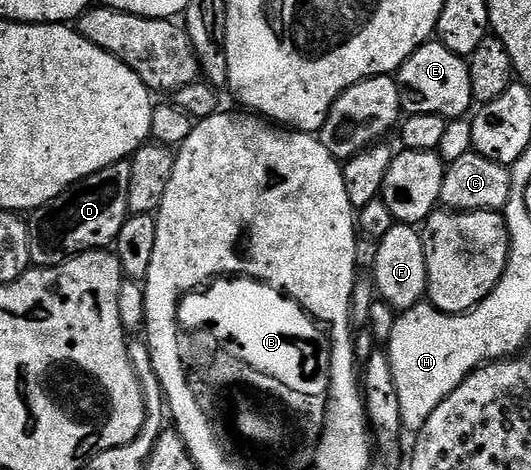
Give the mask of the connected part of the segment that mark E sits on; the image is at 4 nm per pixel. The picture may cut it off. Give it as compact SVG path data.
M430 40L411 52L395 77L401 93L401 108L406 115L427 113L452 120L464 118L474 109L468 61L451 52L451 48L443 48L439 41Z

